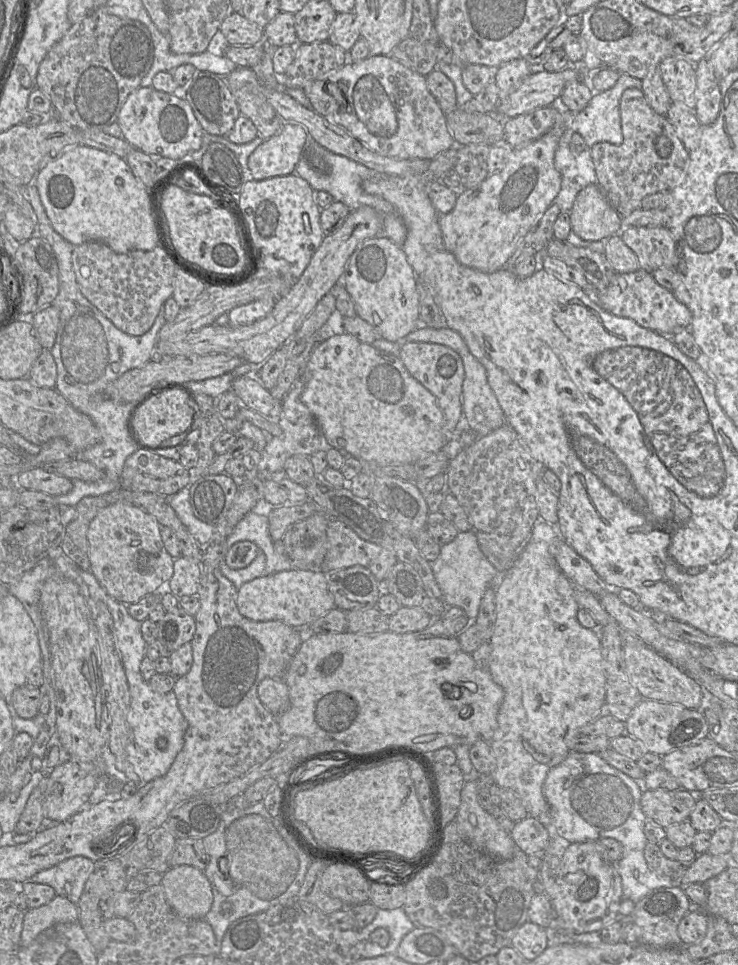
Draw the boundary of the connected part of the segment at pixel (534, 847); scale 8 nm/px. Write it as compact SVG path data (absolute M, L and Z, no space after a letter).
M530 816L515 822L510 835L517 847L526 855L540 856L541 859L549 844L547 828Z

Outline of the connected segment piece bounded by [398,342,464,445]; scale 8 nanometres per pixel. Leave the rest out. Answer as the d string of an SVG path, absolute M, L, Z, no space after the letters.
M404 342L398 357L409 374L436 397L443 415L443 433L447 445L462 415L464 366L461 357L447 346L429 342Z

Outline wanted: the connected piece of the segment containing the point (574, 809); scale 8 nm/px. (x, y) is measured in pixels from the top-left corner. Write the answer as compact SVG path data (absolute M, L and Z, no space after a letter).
M571 752L560 764L549 770L543 784L543 793L550 807L553 827L561 837L570 843L613 838L622 844L623 856L616 863L616 869L621 877L623 899L629 899L634 903L659 888L681 886L684 890L680 881L660 876L647 865L644 857L644 849L648 842L644 834L647 818L640 806L643 790L645 789L642 783L609 765L600 754L583 752Z

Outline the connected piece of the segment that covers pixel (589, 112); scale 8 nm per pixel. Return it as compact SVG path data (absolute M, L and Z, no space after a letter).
M620 74L616 84L612 88L603 92L595 92L590 102L581 112L575 114L565 112L565 130L559 139L554 156L554 164L561 175L562 183L561 189L553 203L560 207L561 212L570 212L577 194L586 186L597 183L597 176L591 156L591 149L593 145L598 142L608 142L614 145L621 145L623 143L620 118L620 100L626 89L641 89L641 87L642 81L640 79L629 76L628 74Z

